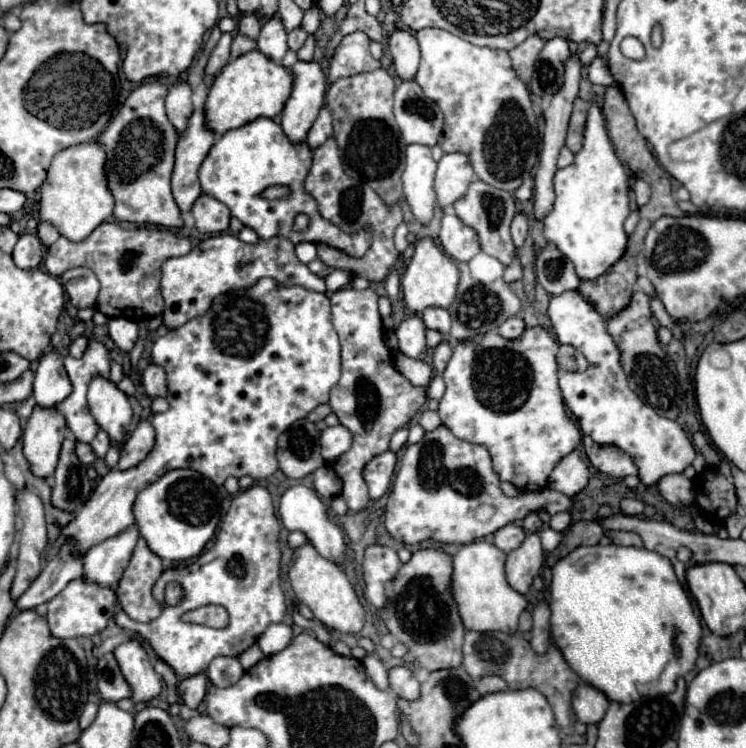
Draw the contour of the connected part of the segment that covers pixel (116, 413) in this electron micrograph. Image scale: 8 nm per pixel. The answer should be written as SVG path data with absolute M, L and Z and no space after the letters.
M95 375L87 393L89 409L101 429L105 429L111 441L123 441L131 429L131 405L127 395L109 379Z

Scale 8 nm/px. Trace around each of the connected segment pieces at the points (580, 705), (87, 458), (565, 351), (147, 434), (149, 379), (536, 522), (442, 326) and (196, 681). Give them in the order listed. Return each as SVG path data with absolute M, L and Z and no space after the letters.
M581 683L577 691L573 693L573 711L577 719L585 725L589 723L599 723L609 707L609 699L605 697L603 691L597 691L593 685Z
M77 443L77 457L85 465L93 465L95 459L97 459L97 455L91 449L91 445L87 445L87 443Z
M559 345L559 351L557 351L557 367L563 369L563 371L585 371L587 369L587 361L571 345Z
M141 421L127 437L123 449L121 449L121 459L117 463L117 469L129 469L137 463L141 463L147 453L155 445L155 429L151 427L149 421Z
M149 363L149 367L143 371L143 387L149 397L159 397L165 395L165 371L157 363Z
M529 513L529 515L523 519L521 527L523 527L527 533L533 533L533 531L539 531L539 529L543 527L543 523L541 523L541 519L537 517L537 513Z
M427 307L423 313L421 313L427 329L435 329L435 331L441 331L441 333L449 333L449 327L451 327L451 315L447 309L443 307Z
M197 673L197 675L187 677L185 681L179 683L177 691L179 691L181 701L185 705L189 705L191 709L197 709L197 705L203 701L205 691L207 691L207 675L205 673Z

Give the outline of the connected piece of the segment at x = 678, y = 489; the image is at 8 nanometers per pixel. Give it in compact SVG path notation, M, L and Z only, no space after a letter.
M683 473L665 475L657 481L661 495L675 507L693 505L695 503L695 485Z

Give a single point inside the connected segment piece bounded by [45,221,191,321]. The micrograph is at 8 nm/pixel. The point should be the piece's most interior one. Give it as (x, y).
(128, 262)

